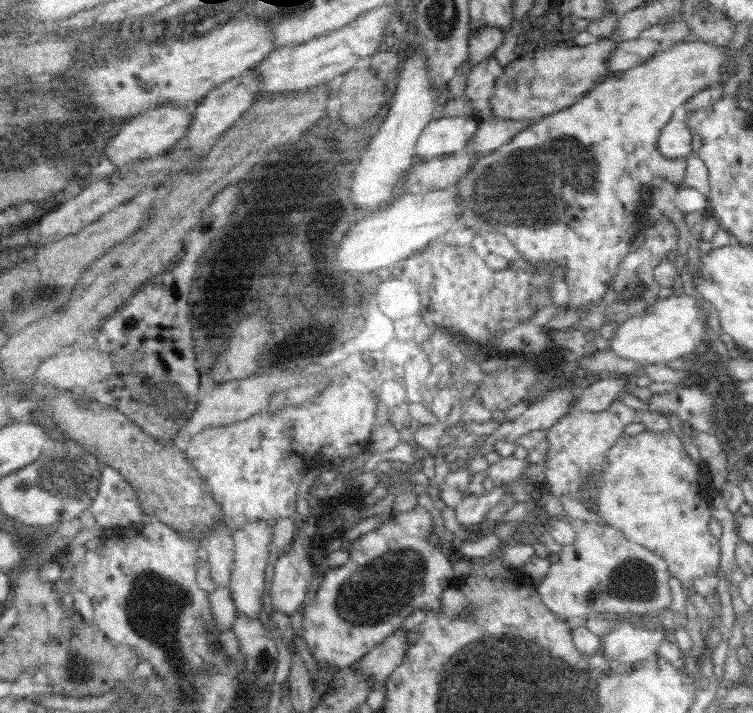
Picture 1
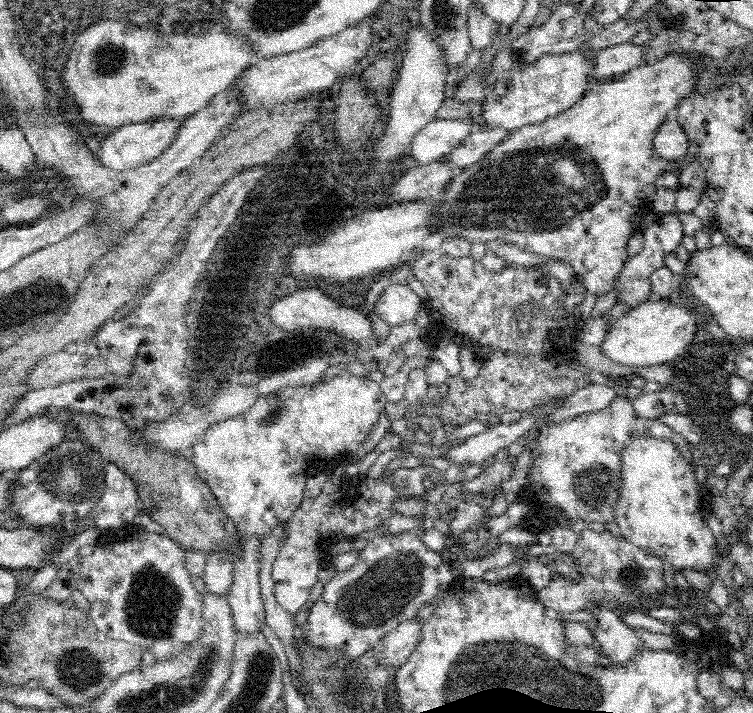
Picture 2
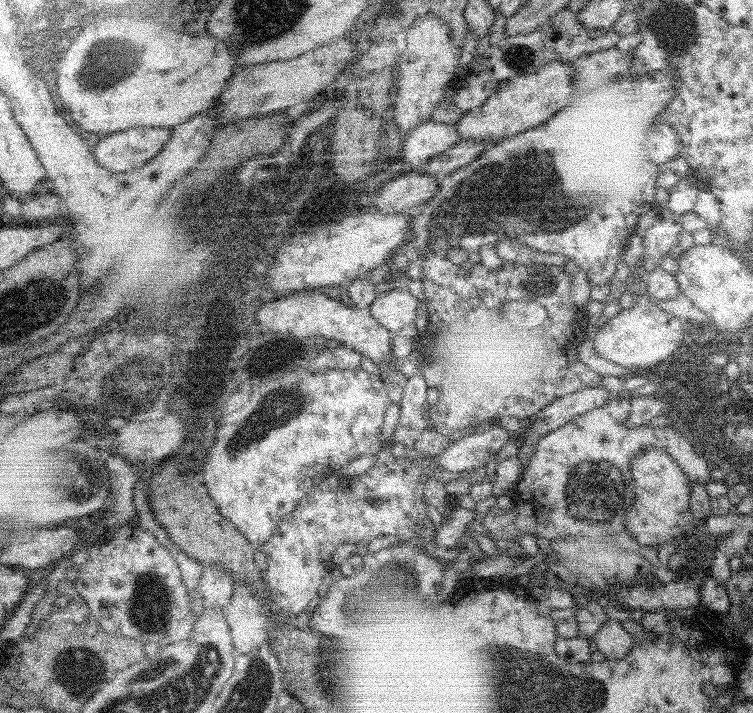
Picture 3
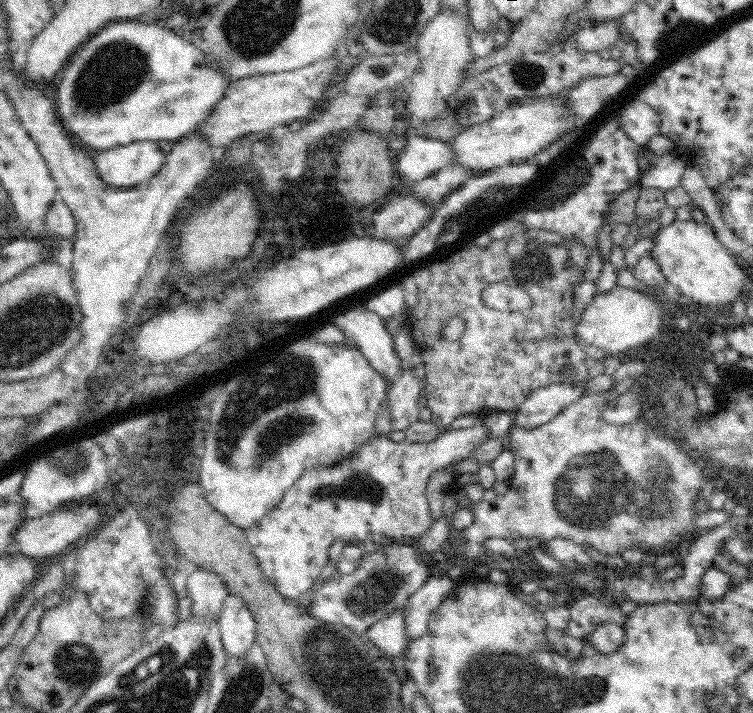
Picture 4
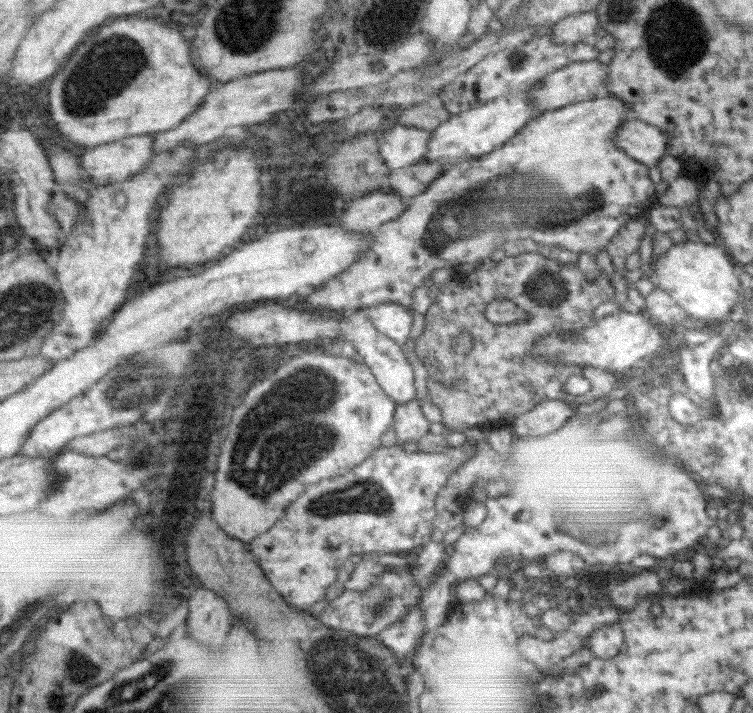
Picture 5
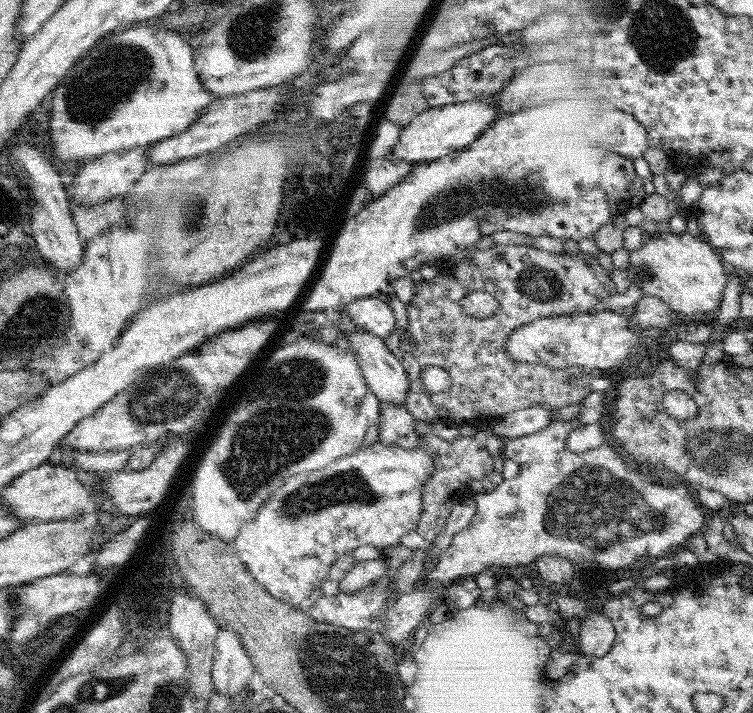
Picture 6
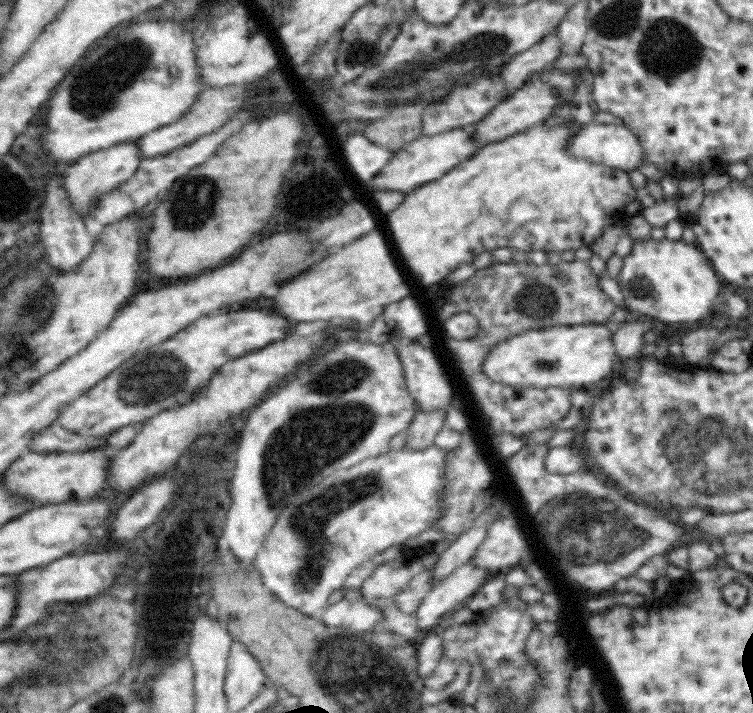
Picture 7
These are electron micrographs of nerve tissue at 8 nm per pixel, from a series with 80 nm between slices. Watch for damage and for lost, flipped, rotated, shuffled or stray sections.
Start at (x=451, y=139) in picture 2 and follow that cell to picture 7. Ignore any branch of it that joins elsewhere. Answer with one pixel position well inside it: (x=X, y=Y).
(x=359, y=157)

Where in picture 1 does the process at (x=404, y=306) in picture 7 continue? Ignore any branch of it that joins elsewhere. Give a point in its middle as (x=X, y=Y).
(x=398, y=299)

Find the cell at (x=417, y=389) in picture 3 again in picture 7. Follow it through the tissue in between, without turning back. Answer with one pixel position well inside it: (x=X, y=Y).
(x=428, y=423)

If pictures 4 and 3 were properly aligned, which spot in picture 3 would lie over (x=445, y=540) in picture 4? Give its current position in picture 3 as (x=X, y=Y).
(x=450, y=549)

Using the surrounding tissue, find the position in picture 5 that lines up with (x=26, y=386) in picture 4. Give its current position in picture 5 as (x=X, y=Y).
(x=14, y=367)

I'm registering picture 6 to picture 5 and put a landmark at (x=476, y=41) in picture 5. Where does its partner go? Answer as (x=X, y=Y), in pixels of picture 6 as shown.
(x=458, y=31)

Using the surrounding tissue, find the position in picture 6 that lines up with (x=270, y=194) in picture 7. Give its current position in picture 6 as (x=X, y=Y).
(x=271, y=210)

